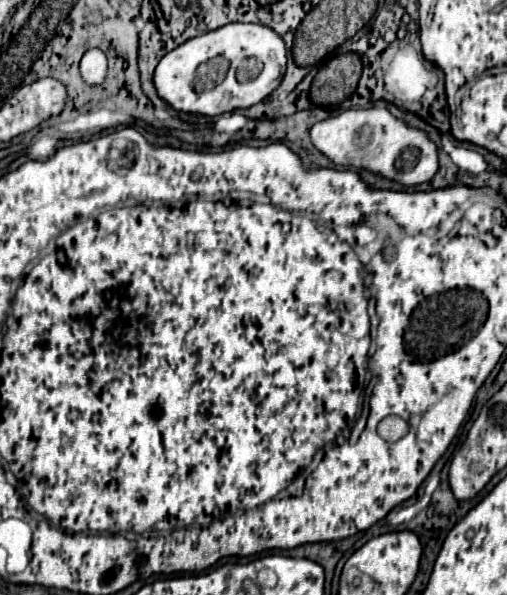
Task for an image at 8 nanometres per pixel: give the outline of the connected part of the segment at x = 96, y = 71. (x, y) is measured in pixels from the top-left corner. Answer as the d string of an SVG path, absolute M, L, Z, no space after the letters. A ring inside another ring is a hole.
M90 49L86 51L82 63L80 63L82 77L88 85L98 85L106 77L106 57L100 49Z

